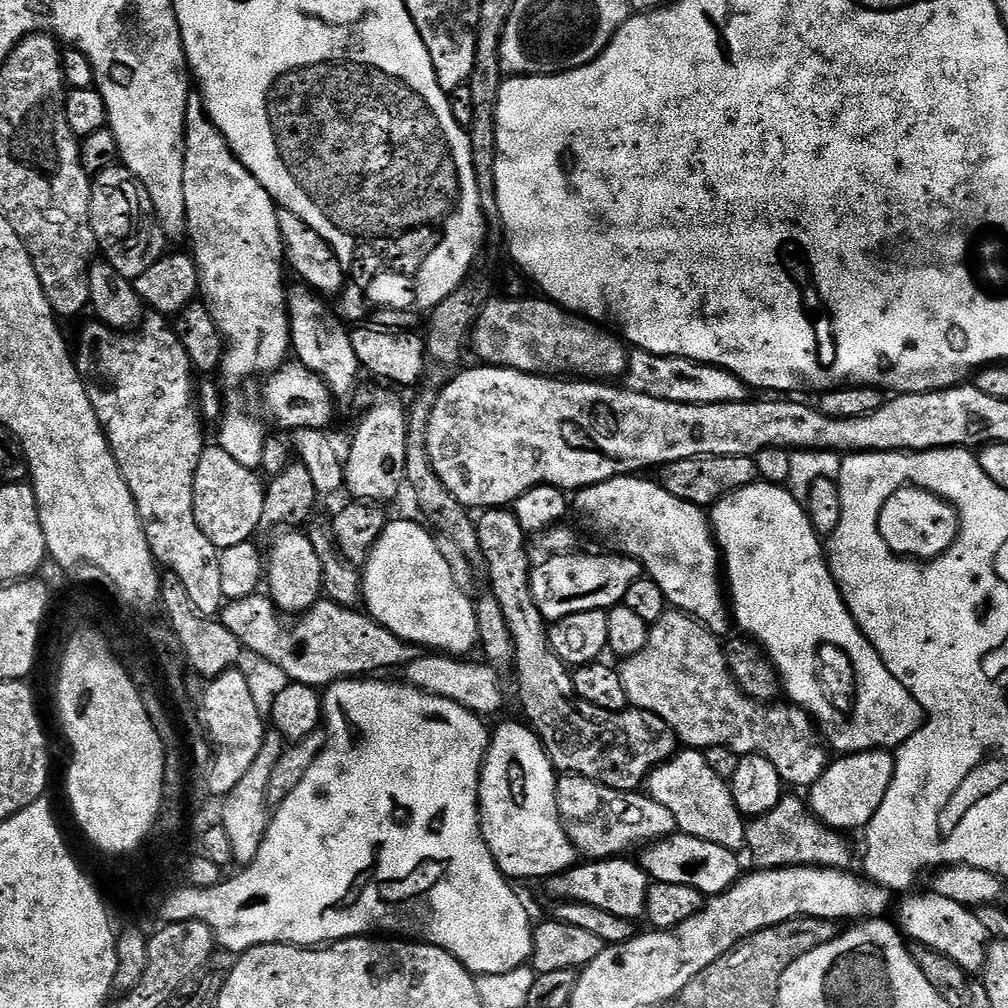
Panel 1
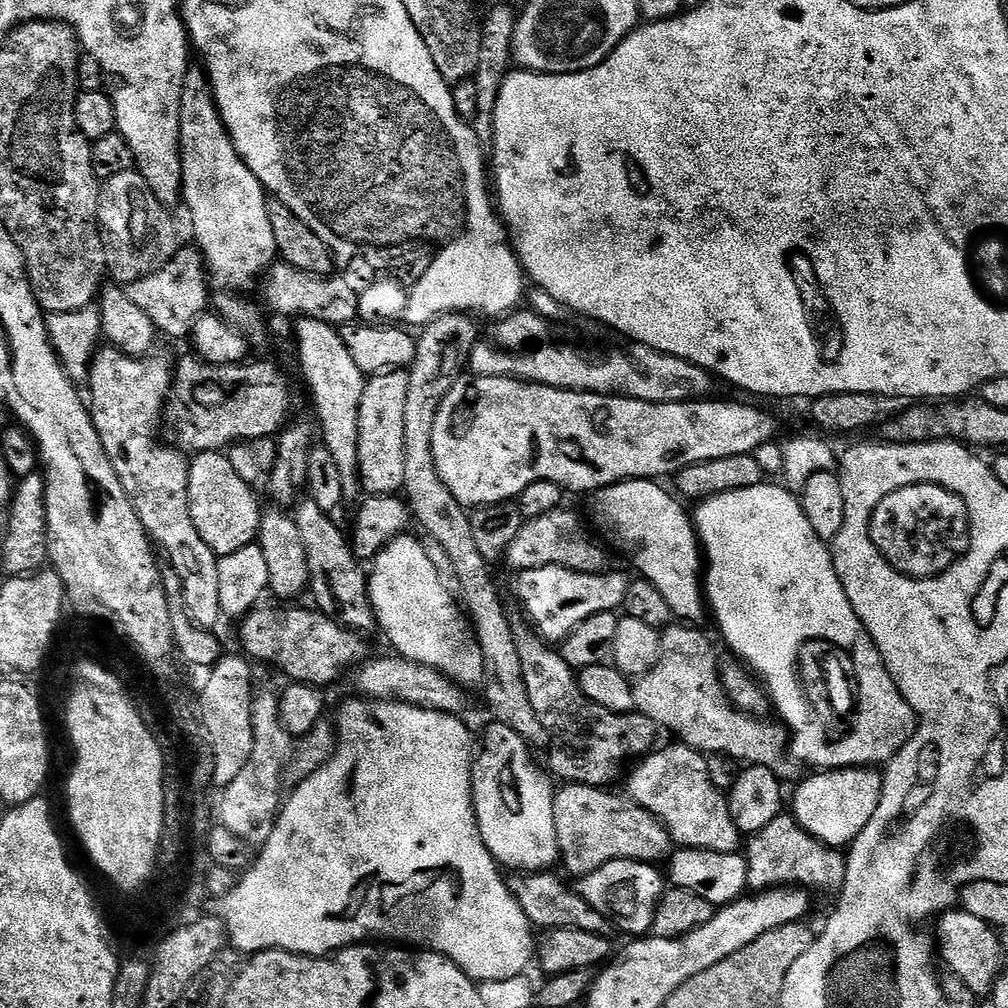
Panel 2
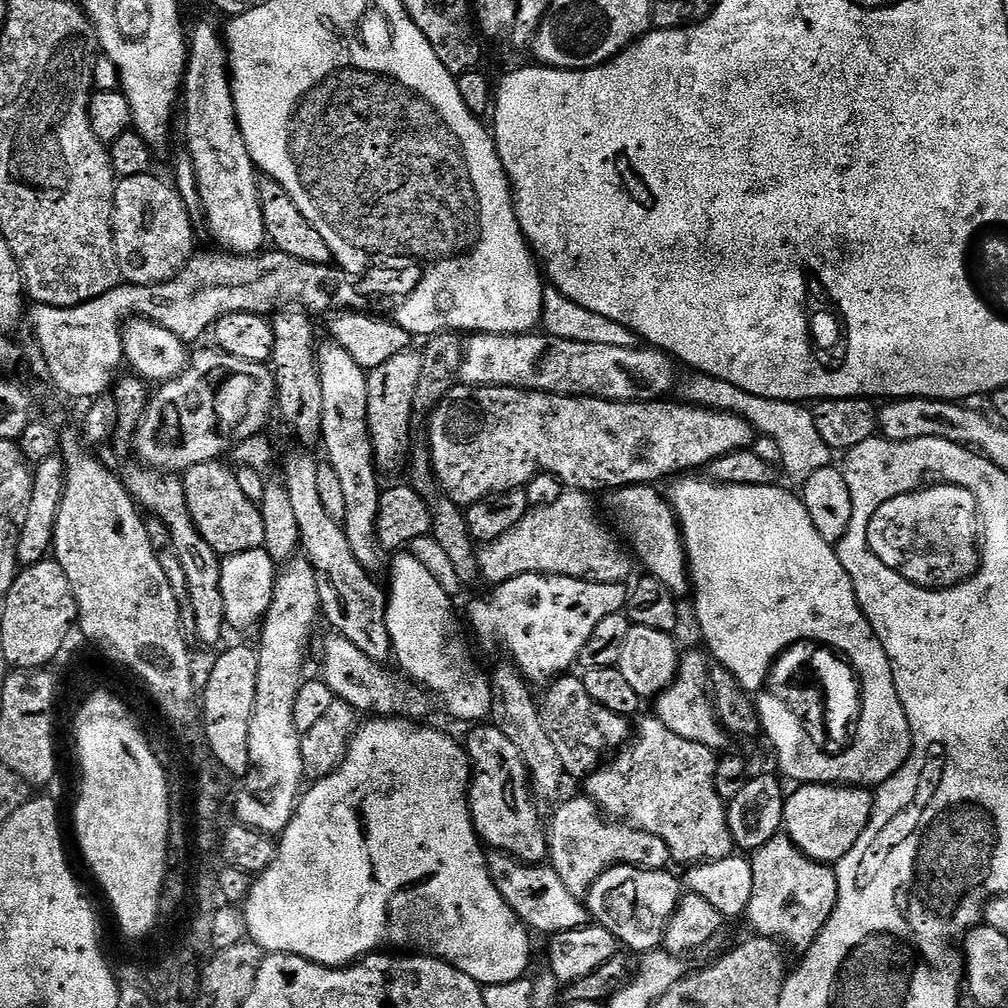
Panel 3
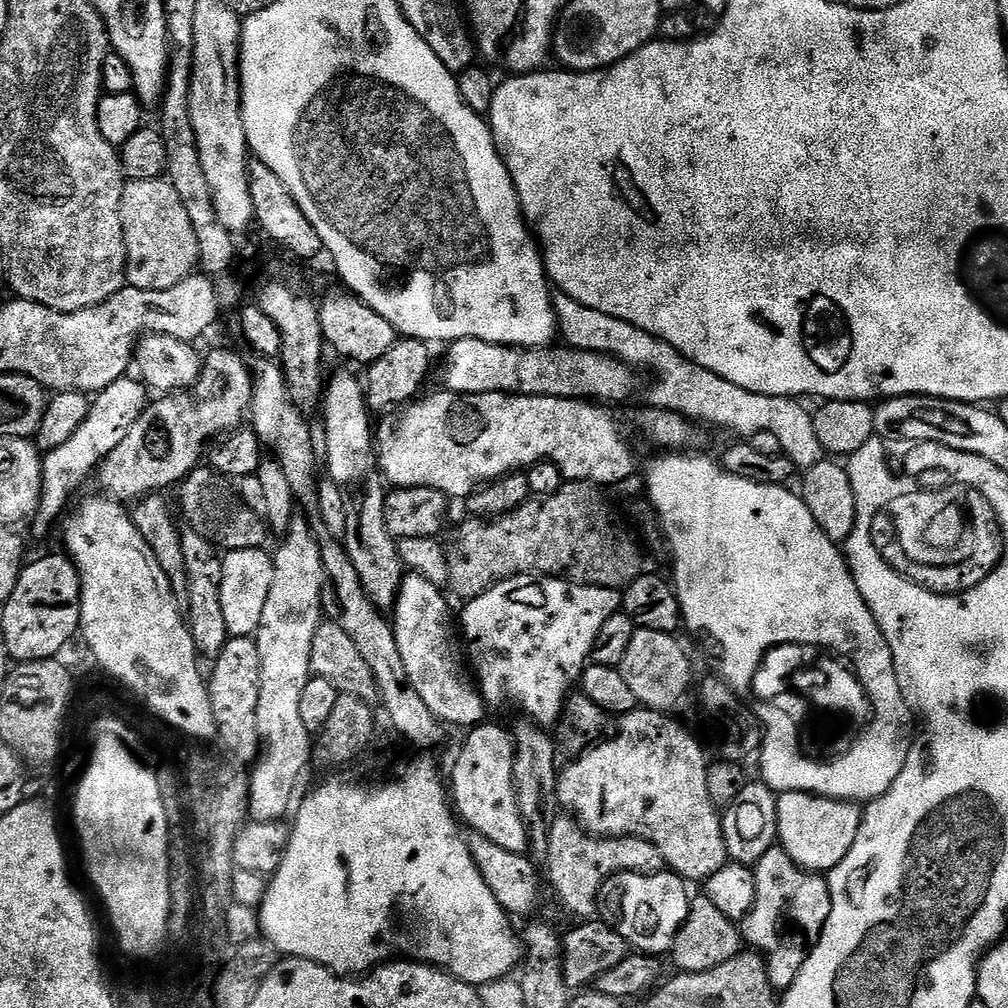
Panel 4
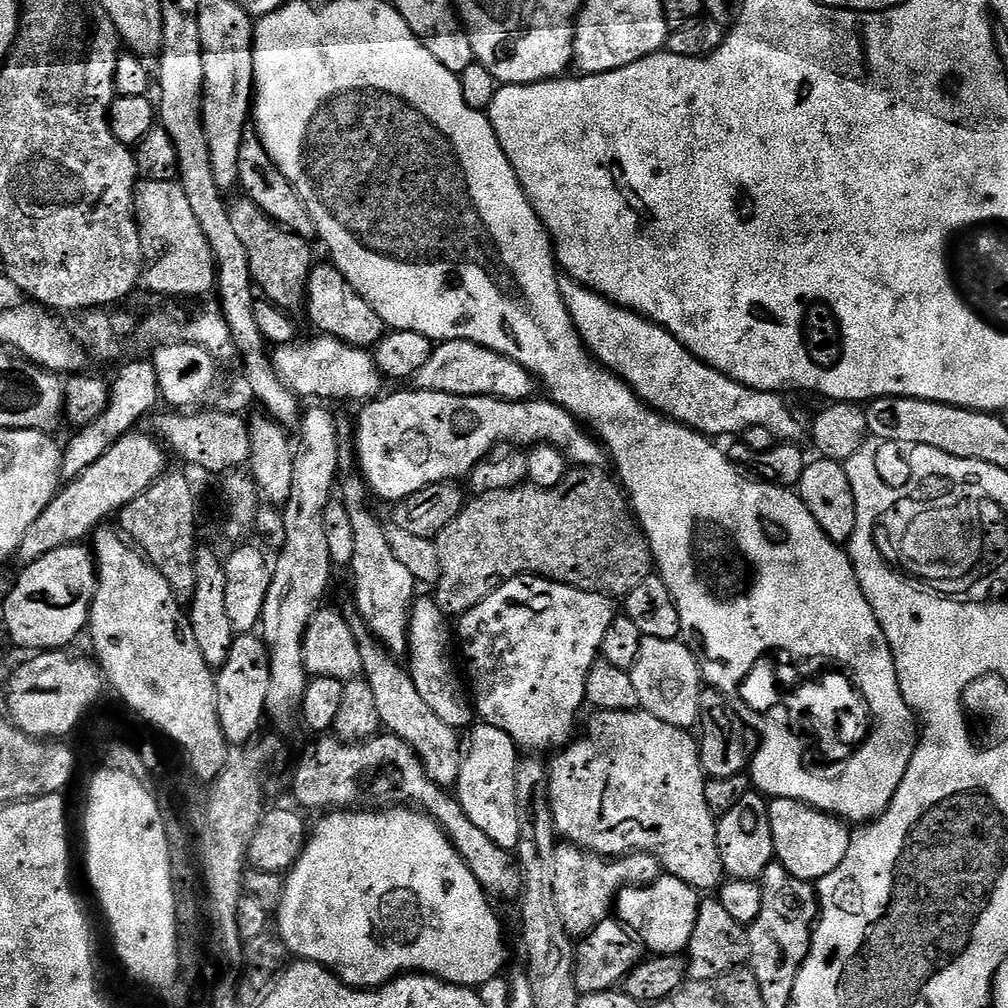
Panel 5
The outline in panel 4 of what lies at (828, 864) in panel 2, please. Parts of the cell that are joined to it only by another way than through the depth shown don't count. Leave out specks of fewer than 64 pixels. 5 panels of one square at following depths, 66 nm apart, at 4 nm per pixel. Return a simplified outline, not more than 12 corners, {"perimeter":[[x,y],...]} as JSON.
{"perimeter":[[779,846],[754,865],[739,921],[788,991],[830,918],[823,875]]}

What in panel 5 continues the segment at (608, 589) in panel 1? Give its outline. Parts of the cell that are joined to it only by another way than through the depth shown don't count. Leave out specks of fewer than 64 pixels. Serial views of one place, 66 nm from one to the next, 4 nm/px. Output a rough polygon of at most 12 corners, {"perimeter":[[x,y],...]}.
{"perimeter":[[516,576],[458,620],[474,712],[573,739],[609,597]]}

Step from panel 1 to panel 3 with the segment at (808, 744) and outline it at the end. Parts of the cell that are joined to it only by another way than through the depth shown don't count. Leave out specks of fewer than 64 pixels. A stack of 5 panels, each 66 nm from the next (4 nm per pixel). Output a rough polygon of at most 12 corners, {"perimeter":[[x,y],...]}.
{"perimeter":[[679,657],[654,715],[678,738],[724,750],[712,708],[710,660]]}

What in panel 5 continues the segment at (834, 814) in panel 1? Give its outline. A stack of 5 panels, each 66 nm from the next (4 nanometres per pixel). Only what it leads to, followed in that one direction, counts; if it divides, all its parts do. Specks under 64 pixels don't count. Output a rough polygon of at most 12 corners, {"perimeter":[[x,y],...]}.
{"perimeter":[[797,800],[768,805],[775,859],[796,880],[842,866],[845,821]]}

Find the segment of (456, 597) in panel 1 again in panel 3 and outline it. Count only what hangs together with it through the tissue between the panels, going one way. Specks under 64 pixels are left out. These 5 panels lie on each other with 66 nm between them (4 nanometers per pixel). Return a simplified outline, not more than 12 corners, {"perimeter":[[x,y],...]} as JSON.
{"perimeter":[[396,554],[386,626],[405,677],[456,720],[492,714],[448,592]]}

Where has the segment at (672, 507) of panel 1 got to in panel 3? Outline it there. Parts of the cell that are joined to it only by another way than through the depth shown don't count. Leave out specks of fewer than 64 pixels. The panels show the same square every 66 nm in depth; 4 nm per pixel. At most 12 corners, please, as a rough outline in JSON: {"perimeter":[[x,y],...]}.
{"perimeter":[[646,484],[609,491],[607,515],[643,571],[690,588],[671,503]]}

